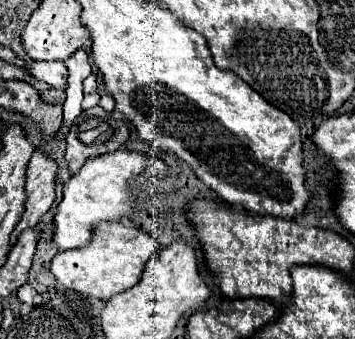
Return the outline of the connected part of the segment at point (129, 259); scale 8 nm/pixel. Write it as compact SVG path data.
M102 223L96 229L96 237L88 247L60 251L52 259L50 271L68 289L106 301L126 289L132 289L142 279L146 261L150 261L156 251L158 245L152 235L136 227L126 227L122 223Z

